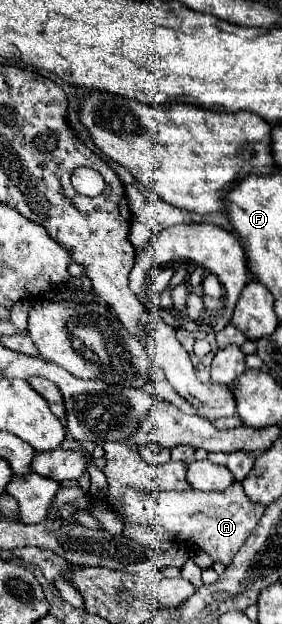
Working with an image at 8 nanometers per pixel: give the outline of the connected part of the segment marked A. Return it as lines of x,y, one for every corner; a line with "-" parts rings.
235,482
223,492
201,492
201,490
161,492
157,494
157,502
153,494
139,494
137,490
127,490
115,512
117,514
121,512
123,518
129,518
135,524
159,522
177,538
177,542
183,544
189,542
191,546
201,546
203,550
209,552
213,560
219,560
227,566
227,562
231,562
239,546
243,546
251,530
261,520
265,506
253,502
243,492
243,486

